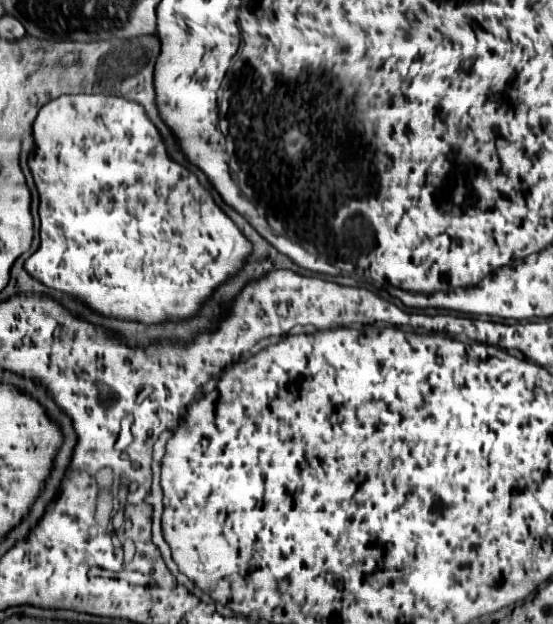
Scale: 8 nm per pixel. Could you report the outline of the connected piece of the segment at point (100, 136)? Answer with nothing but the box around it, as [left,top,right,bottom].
[26,95,252,323]

